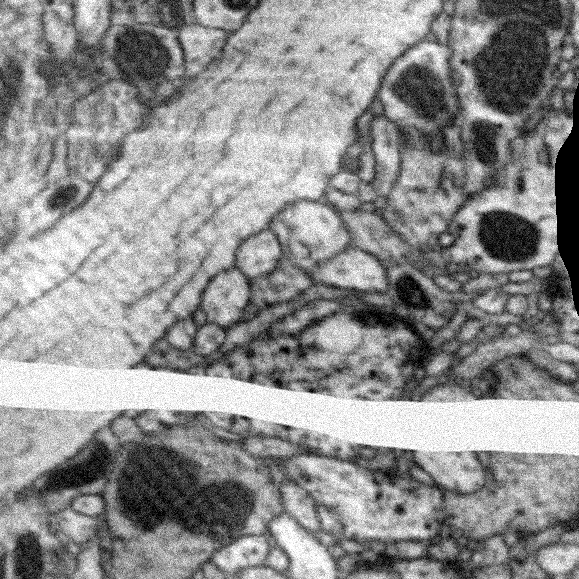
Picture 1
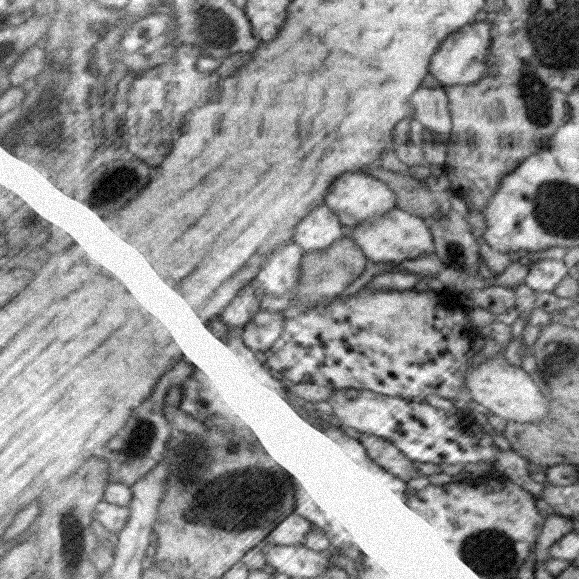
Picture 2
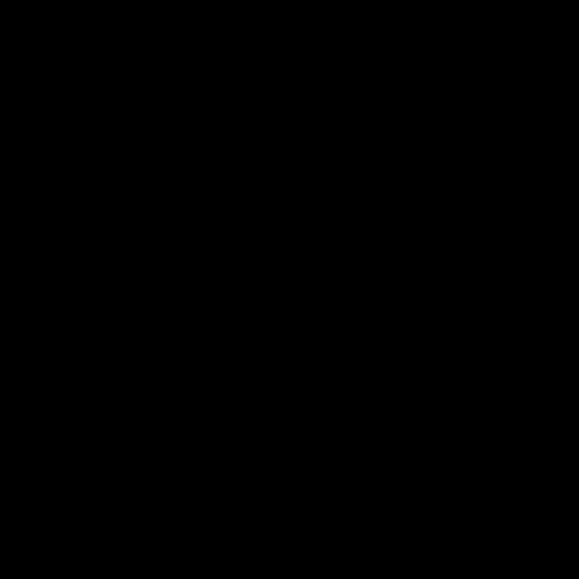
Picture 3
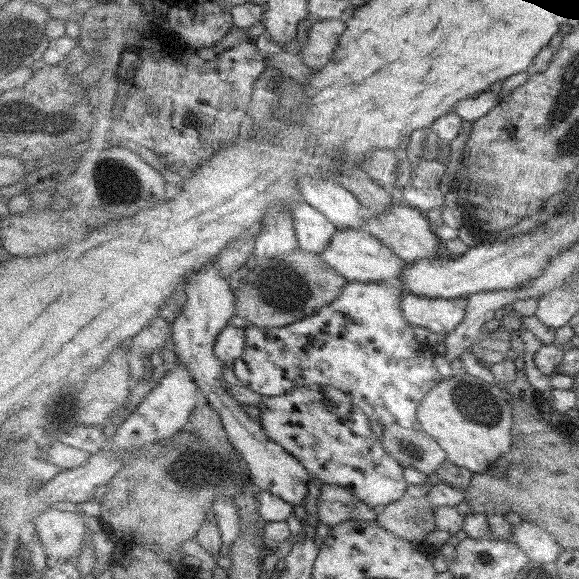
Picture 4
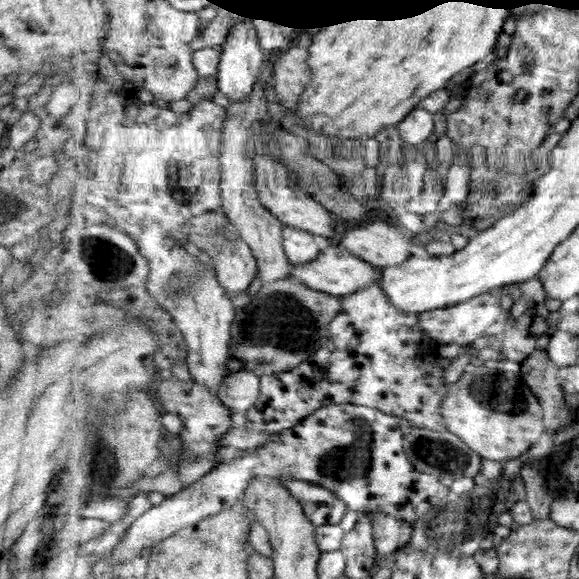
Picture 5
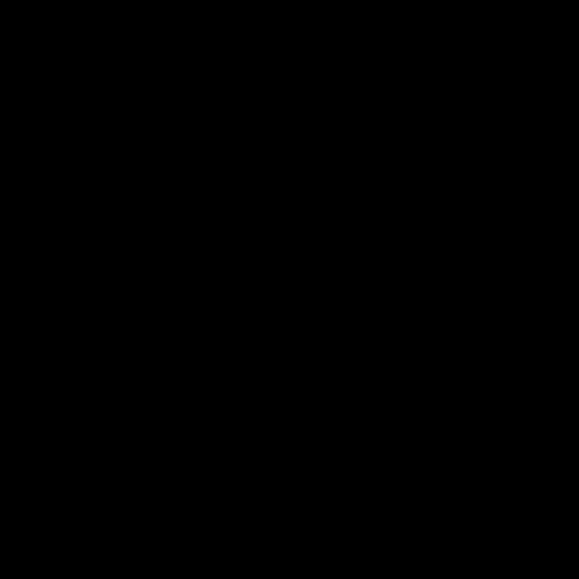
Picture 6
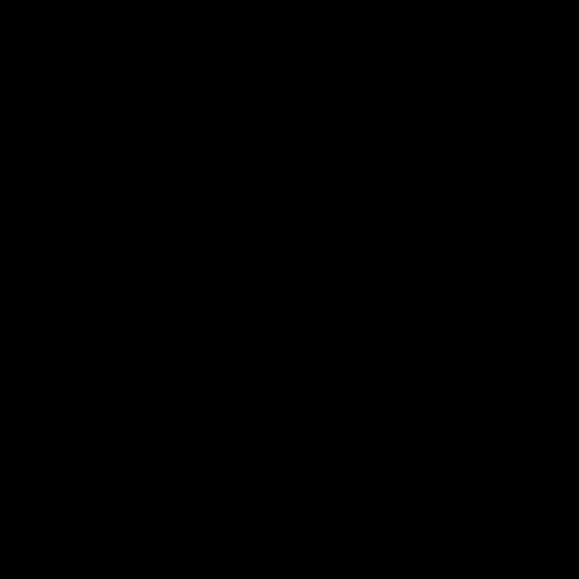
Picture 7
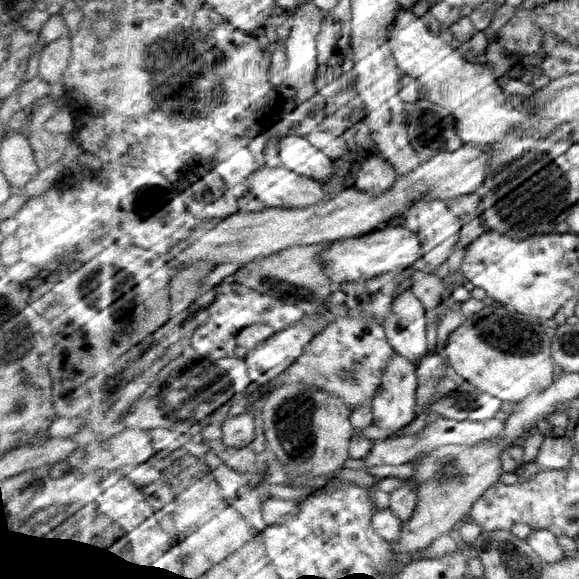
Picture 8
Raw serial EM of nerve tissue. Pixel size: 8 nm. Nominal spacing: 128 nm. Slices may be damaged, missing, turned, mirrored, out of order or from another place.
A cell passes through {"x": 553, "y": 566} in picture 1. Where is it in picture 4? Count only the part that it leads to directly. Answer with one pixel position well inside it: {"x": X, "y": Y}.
{"x": 541, "y": 547}

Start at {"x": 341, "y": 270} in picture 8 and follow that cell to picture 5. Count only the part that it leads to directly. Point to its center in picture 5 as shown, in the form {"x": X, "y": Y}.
{"x": 518, "y": 247}

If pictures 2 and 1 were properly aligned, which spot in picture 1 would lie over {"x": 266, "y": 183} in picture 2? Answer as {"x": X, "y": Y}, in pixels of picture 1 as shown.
{"x": 206, "y": 199}

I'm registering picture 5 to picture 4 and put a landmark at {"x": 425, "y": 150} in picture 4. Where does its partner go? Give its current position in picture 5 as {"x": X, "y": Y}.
{"x": 401, "y": 159}

